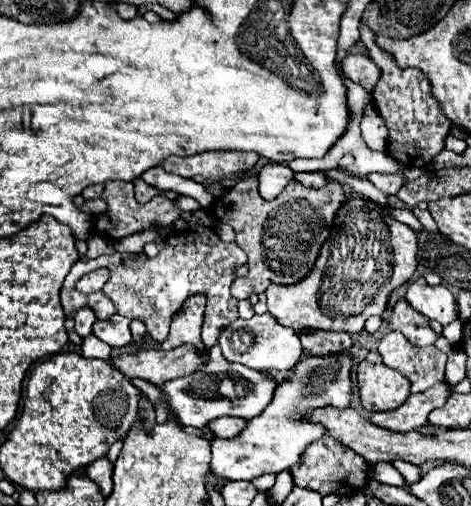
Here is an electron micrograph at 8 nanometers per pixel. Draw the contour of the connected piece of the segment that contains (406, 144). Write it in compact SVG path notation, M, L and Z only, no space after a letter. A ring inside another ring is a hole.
M361 25L361 41L365 43L369 57L381 69L381 79L375 85L371 97L377 113L383 117L389 129L387 153L407 169L427 167L433 163L435 155L443 151L445 137L449 135L453 123L447 119L441 105L433 97L431 81L419 69L399 69L395 57L377 47L375 33L367 25Z

